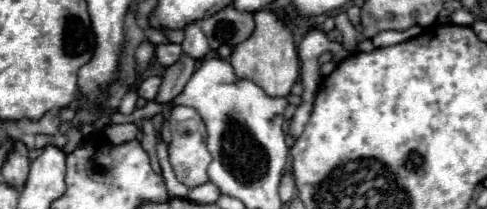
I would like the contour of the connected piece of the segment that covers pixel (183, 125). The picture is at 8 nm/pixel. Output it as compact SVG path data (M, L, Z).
M174 106L172 112L170 112L170 136L172 136L172 142L170 142L168 154L170 154L170 164L172 164L172 170L174 170L176 178L182 184L186 184L188 188L206 184L208 182L206 168L208 168L212 156L208 154L208 148L206 148L204 122L196 114L196 110L192 110L188 106Z

